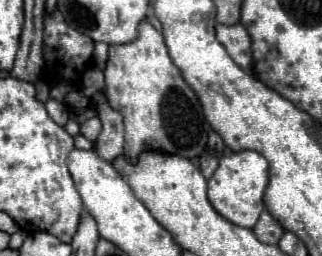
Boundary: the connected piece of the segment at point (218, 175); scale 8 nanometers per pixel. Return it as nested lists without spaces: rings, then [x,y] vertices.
[[[238,151],[224,155],[216,173],[208,179],[208,199],[212,207],[228,221],[252,229],[264,209],[264,191],[268,187],[268,161],[256,151]]]

